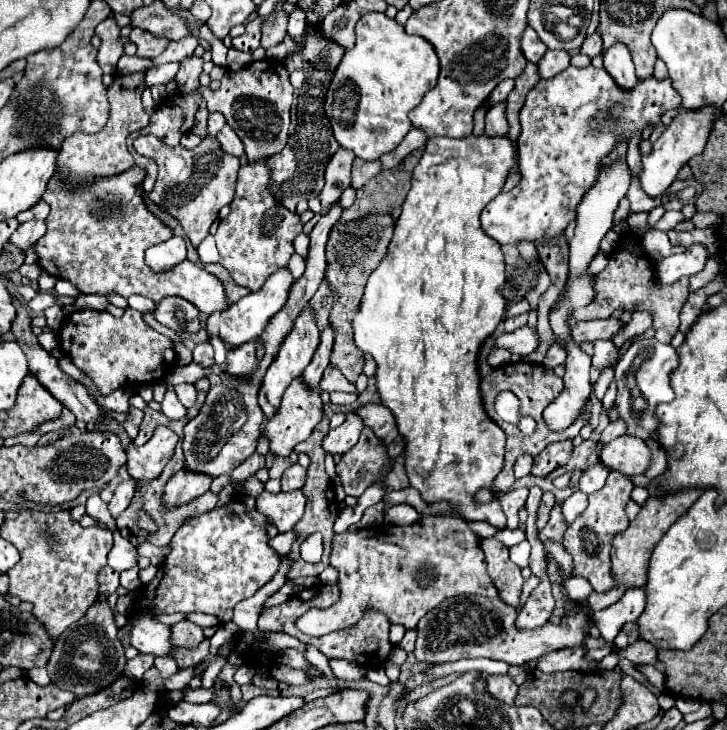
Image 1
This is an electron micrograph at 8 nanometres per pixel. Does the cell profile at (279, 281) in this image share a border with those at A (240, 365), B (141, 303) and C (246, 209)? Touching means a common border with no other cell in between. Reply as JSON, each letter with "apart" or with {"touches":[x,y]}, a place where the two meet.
{"A":{"touches":[244,342]},"B":"apart","C":{"touches":[268,277]}}

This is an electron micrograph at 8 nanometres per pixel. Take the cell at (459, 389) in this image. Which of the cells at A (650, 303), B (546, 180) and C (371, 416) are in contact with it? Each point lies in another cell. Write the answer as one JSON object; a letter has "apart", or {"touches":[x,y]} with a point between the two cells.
{"A":"apart","B":{"touches":[481,225]},"C":{"touches":[392,415]}}

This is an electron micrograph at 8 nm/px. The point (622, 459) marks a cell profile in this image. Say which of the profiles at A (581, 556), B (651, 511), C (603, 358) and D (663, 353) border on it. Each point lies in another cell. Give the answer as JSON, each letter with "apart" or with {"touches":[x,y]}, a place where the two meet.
{"A":{"touches":[619,472]},"B":"apart","C":"apart","D":{"touches":[635,436]}}

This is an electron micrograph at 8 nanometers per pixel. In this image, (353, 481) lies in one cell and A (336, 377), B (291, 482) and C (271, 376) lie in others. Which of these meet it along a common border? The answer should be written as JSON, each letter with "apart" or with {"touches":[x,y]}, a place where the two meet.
{"A":"apart","B":"apart","C":"apart"}

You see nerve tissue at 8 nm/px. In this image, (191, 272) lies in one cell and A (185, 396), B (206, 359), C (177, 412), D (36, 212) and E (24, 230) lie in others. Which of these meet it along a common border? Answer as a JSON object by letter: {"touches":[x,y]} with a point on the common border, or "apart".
{"A":"apart","B":"apart","C":"apart","D":{"touches":[49,207]},"E":{"touches":[43,235]}}

